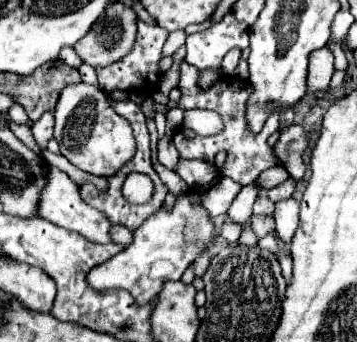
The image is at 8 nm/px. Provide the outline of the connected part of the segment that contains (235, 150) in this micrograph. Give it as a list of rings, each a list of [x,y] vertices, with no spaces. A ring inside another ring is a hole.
[[[181,63],[179,65],[179,85],[177,89],[181,91],[181,99],[177,101],[177,107],[187,111],[187,109],[195,109],[195,107],[203,107],[203,109],[213,109],[223,117],[225,129],[219,135],[213,137],[205,137],[203,141],[195,141],[189,139],[185,135],[175,135],[173,143],[179,151],[181,159],[203,159],[203,161],[213,161],[213,157],[219,151],[227,153],[227,161],[223,167],[223,175],[231,177],[233,181],[241,183],[241,185],[249,185],[253,179],[257,179],[257,175],[269,167],[273,167],[277,161],[277,157],[273,155],[271,147],[267,145],[267,139],[279,131],[279,113],[281,111],[273,111],[273,115],[269,115],[269,119],[265,121],[265,127],[253,135],[249,131],[249,127],[245,127],[245,109],[247,109],[247,99],[253,93],[253,87],[249,87],[249,81],[239,81],[237,77],[231,75],[221,75],[219,81],[215,81],[209,89],[201,89],[199,87],[199,75],[201,71],[197,71],[197,67],[189,65],[189,63]]]

